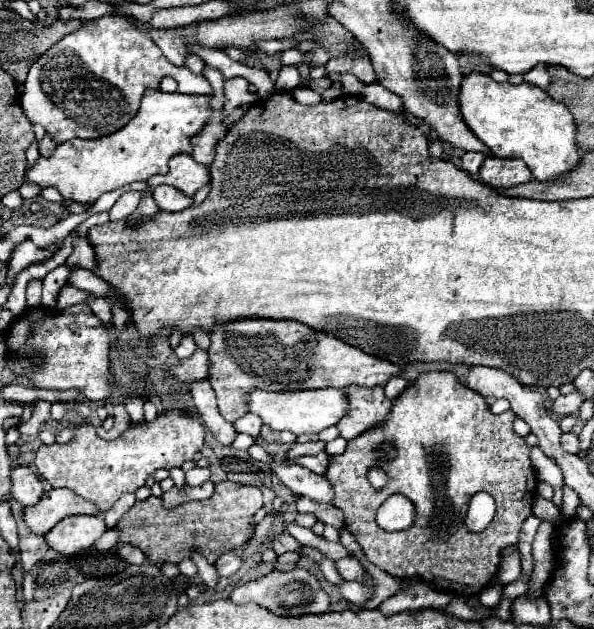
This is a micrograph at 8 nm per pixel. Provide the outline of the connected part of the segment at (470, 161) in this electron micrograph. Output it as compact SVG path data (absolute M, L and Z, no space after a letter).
M465 152L463 158L461 158L461 162L463 162L461 168L463 168L469 176L477 176L483 160L485 160L485 158L483 158L483 154L479 154L479 152Z

